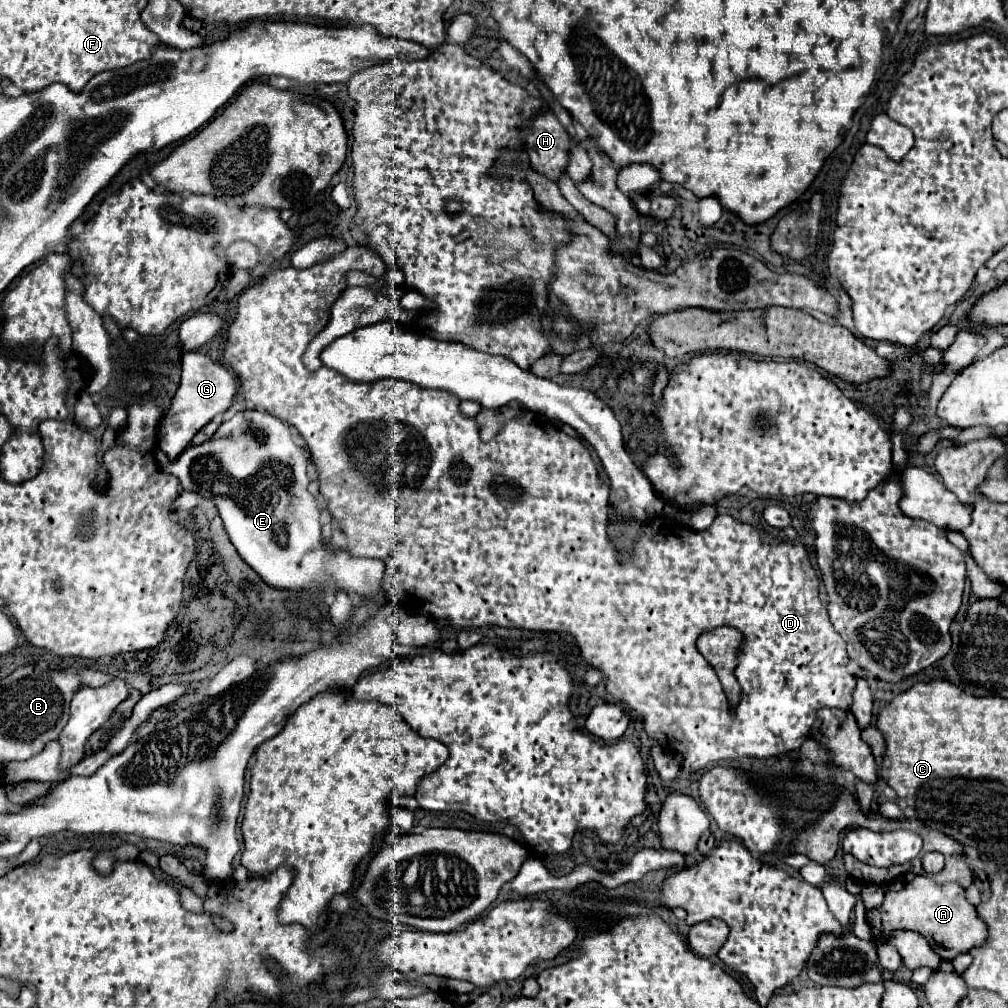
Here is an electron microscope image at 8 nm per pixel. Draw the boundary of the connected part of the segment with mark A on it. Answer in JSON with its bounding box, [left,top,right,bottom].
[865,875,987,961]

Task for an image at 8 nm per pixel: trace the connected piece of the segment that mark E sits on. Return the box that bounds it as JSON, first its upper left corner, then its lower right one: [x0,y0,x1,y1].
[155,411,385,599]

